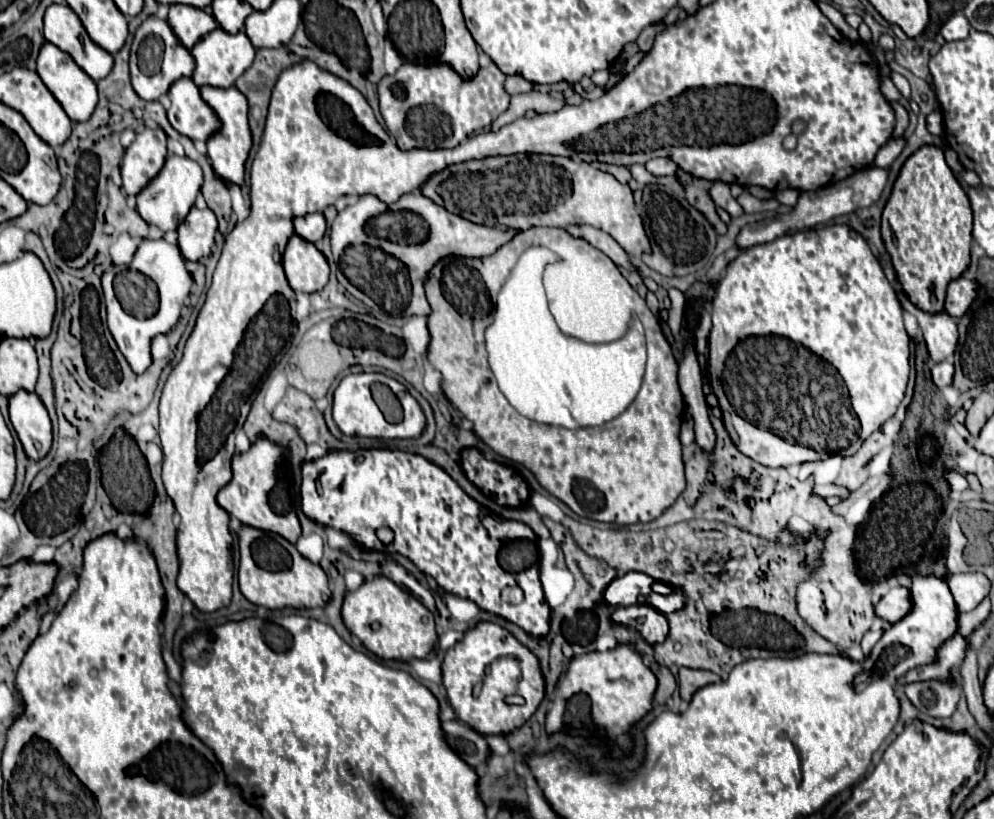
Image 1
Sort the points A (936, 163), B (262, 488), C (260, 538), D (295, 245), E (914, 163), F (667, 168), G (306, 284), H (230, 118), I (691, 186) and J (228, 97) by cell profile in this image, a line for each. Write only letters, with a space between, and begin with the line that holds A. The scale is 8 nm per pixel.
A E
B
C
D G
F
H J
I

